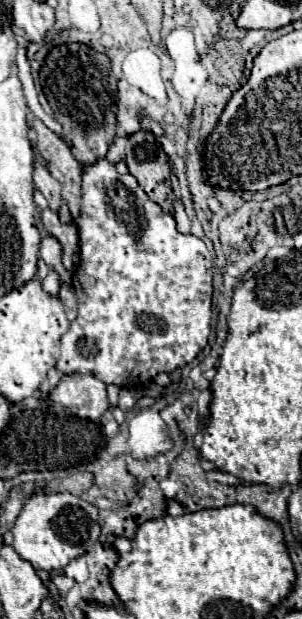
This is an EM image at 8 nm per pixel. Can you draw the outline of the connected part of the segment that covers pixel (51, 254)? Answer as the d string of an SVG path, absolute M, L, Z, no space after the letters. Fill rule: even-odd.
M47 234L47 236L41 240L41 258L45 260L45 264L47 264L49 268L53 268L53 270L59 274L59 280L61 280L63 284L71 284L71 272L65 270L65 266L63 266L63 262L61 262L61 254L63 254L61 242L59 242L55 236Z

